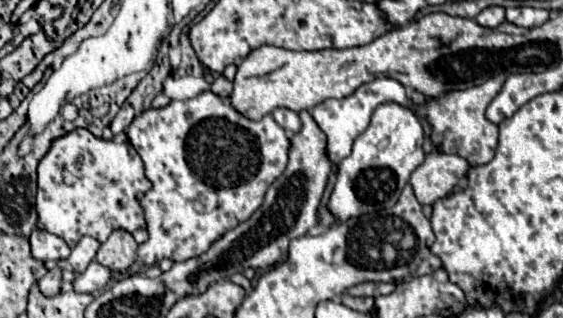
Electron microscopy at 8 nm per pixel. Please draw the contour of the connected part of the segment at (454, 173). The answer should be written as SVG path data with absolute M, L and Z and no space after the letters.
M432 151L426 155L426 161L412 173L410 185L422 205L434 203L440 197L450 195L462 177L466 177L468 169L470 163L466 159Z

